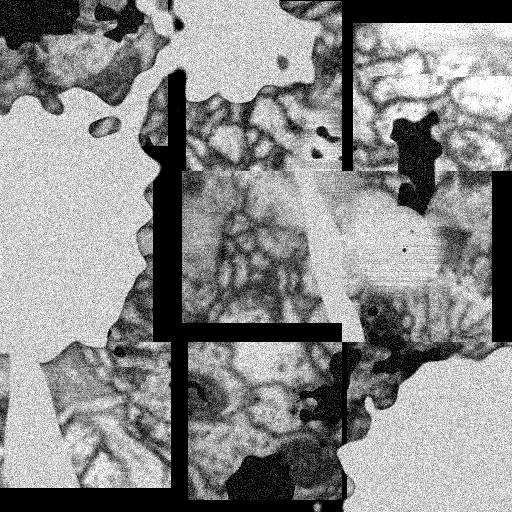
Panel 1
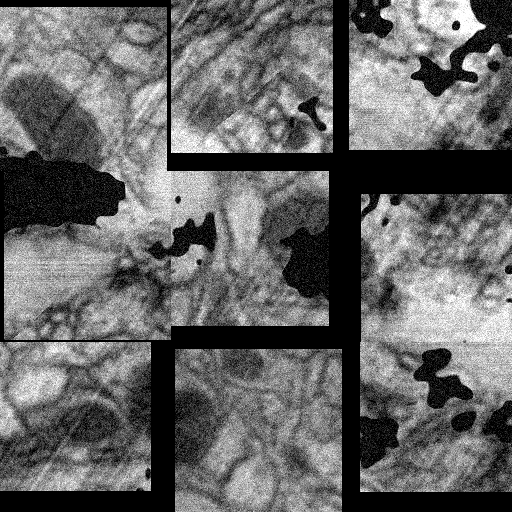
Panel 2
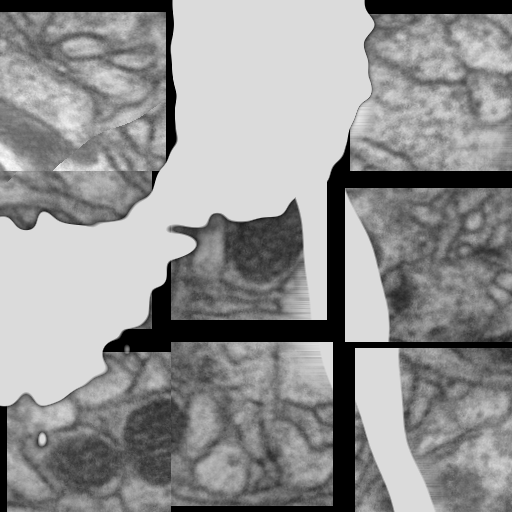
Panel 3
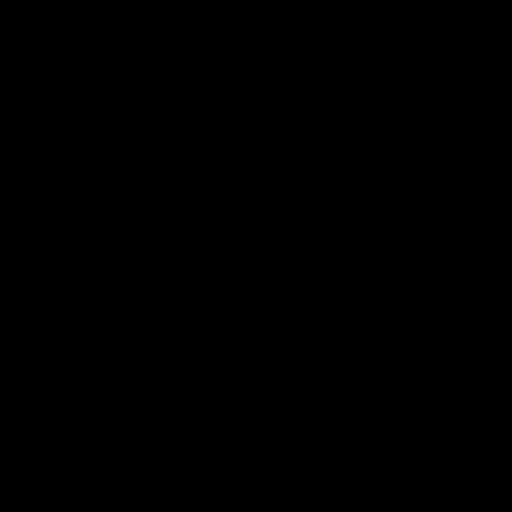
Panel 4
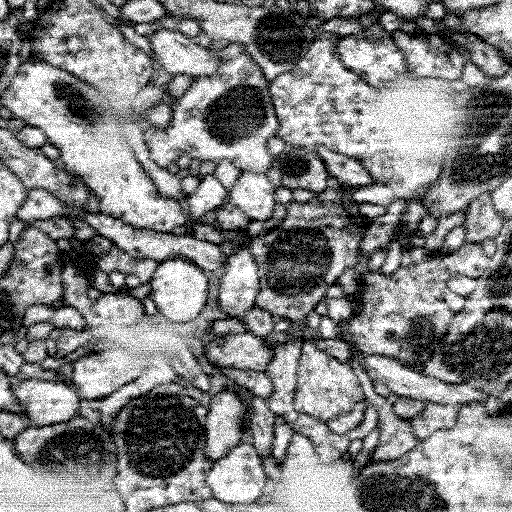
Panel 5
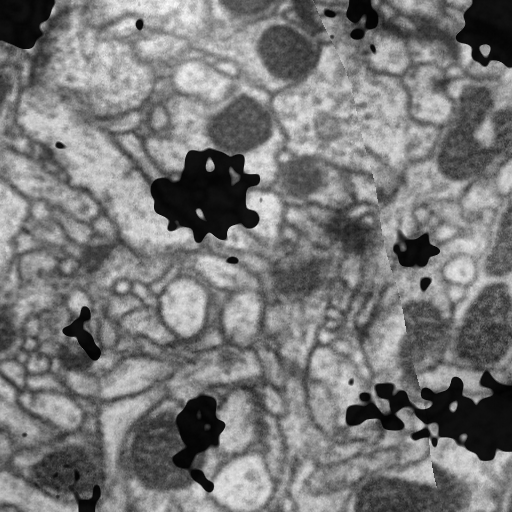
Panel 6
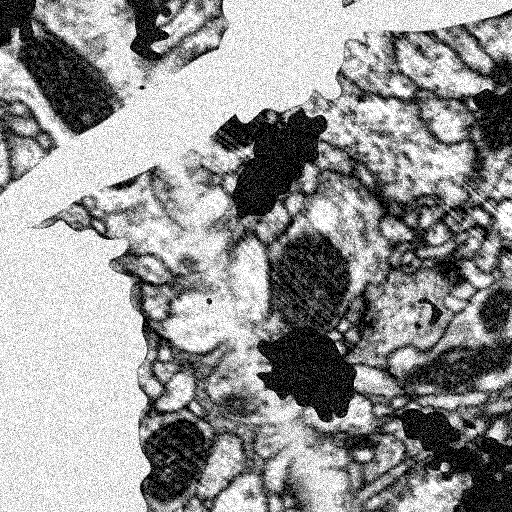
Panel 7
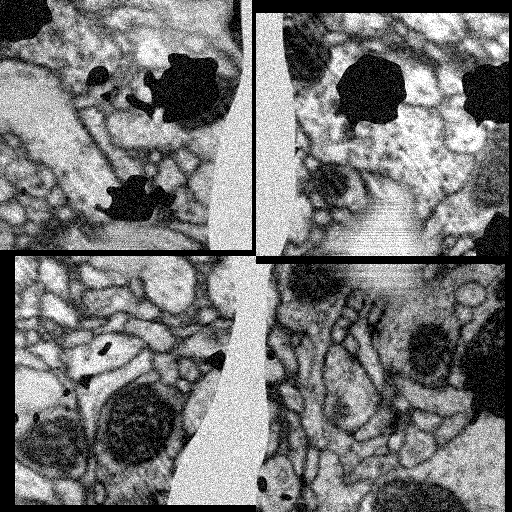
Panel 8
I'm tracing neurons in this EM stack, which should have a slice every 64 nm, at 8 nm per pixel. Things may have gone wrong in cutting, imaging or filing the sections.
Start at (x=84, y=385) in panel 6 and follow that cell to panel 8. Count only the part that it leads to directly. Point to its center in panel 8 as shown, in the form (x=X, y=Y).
(x=49, y=352)

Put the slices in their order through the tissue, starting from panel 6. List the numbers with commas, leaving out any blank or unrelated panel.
6, 8, 5, 3, 7, 2, 1

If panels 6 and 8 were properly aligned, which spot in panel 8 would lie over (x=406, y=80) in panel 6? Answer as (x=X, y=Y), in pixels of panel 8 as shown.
(x=439, y=110)

